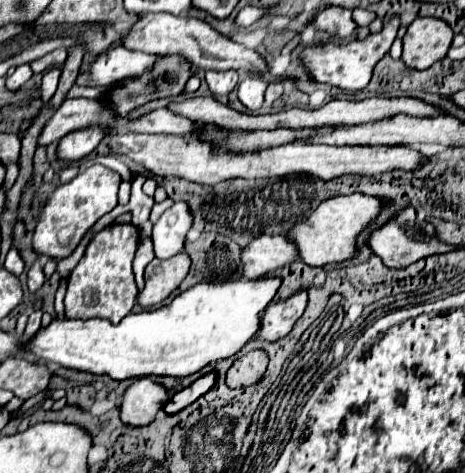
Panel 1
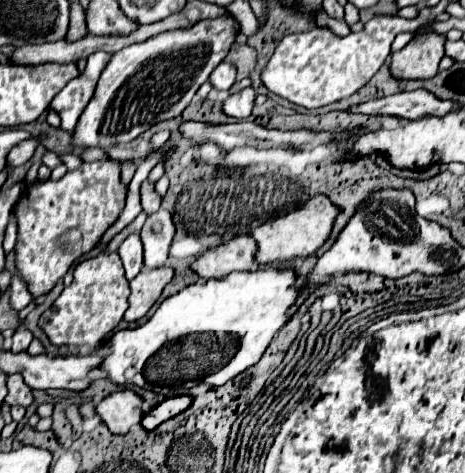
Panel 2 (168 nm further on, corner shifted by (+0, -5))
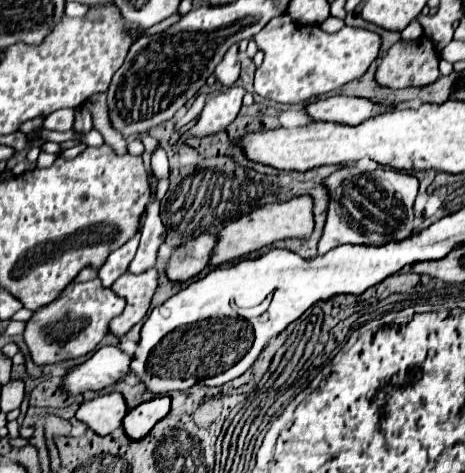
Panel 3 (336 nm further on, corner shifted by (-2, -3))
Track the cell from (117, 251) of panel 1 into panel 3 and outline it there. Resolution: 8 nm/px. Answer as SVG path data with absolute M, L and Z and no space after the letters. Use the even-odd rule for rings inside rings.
M100 278L88 282L76 282L72 292L64 298L54 300L48 308L32 314L26 324L24 340L28 344L30 356L36 364L52 364L68 358L80 358L92 352L100 340L108 334L108 322L124 310L126 302L112 288L104 288Z

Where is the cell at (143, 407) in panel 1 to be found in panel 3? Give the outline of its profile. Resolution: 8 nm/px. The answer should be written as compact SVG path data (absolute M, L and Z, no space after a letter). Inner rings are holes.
M112 392L84 402L78 408L76 418L88 424L88 428L94 430L96 434L106 436L112 430L122 426L122 420L126 414L128 414L128 406L124 396L120 392Z

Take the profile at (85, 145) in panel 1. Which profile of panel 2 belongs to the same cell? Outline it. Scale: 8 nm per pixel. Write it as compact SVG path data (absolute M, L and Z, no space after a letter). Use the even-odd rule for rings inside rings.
M232 14L200 20L190 28L162 32L142 44L132 44L116 52L100 74L94 96L80 116L72 134L78 148L128 144L162 120L182 114L212 70L226 58L240 34L240 22Z

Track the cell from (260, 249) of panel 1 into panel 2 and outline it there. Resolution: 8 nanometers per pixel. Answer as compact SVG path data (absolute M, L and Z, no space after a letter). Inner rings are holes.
M234 236L214 248L208 248L190 264L190 268L200 278L222 278L236 270L252 270L256 268L254 248L256 244L250 236Z

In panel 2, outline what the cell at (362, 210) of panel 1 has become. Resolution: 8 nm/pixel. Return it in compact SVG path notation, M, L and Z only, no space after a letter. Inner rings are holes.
M318 194L318 196L312 196L308 202L304 202L302 206L298 206L296 210L284 216L266 220L264 224L260 224L250 232L250 236L256 240L256 246L258 246L254 260L258 264L280 266L280 264L288 264L294 256L304 258L314 254L326 242L336 214L338 214L338 208L326 196Z

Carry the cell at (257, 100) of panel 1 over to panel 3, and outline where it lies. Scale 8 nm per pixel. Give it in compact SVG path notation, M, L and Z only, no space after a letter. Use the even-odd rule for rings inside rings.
M232 86L232 88L212 96L204 106L198 124L192 130L188 130L182 138L196 138L196 136L202 138L202 136L216 134L216 132L228 128L236 120L238 112L242 108L244 94L246 94L244 88Z

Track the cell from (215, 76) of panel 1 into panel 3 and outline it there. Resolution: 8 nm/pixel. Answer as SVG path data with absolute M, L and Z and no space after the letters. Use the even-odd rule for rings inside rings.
M232 46L228 50L228 54L224 56L224 60L216 66L214 76L218 78L218 82L222 82L226 88L232 86L236 82L240 74L240 60L238 60L238 46Z

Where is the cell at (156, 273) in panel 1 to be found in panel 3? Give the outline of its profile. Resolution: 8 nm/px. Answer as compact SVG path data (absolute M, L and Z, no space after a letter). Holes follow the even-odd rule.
M152 268L142 274L126 272L112 284L112 290L118 296L126 298L126 308L120 316L116 316L110 322L110 332L114 332L116 336L122 336L146 316L152 296L158 288L158 278L160 278L160 272L156 268Z

